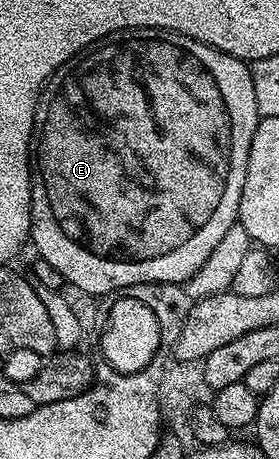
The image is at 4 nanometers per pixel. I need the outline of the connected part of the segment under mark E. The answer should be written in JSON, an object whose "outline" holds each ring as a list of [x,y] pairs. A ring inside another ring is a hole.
{"outline":[[[127,28],[124,32],[112,32],[110,36],[105,36],[98,40],[95,44],[78,52],[71,60],[61,65],[55,71],[50,80],[47,81],[40,97],[39,107],[35,109],[35,128],[31,131],[31,151],[33,153],[33,167],[31,169],[31,234],[30,243],[35,243],[38,259],[49,262],[49,266],[53,266],[53,270],[57,270],[63,276],[64,281],[68,285],[72,284],[75,288],[80,288],[83,292],[92,292],[95,296],[103,296],[106,292],[118,293],[120,290],[126,290],[139,283],[177,283],[183,284],[193,274],[197,274],[197,270],[201,270],[201,266],[205,266],[205,258],[209,258],[209,254],[213,254],[217,242],[221,242],[221,238],[225,238],[225,233],[229,230],[229,226],[237,223],[239,218],[239,203],[241,202],[241,190],[245,186],[245,170],[247,169],[247,159],[249,158],[249,150],[253,142],[253,134],[257,130],[261,117],[257,110],[257,94],[253,94],[253,78],[251,77],[251,69],[248,61],[239,60],[235,56],[225,54],[221,50],[217,50],[208,44],[197,42],[188,36],[182,36],[180,32],[165,32],[161,28]]]}

